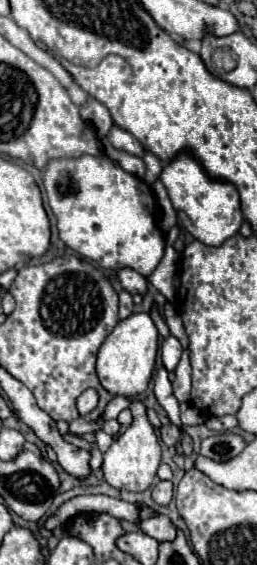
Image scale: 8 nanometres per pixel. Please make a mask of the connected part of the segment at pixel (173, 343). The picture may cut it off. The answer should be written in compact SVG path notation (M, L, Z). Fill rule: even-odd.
M169 336L163 340L163 346L161 346L161 360L163 360L163 366L167 372L173 372L179 364L179 358L181 358L181 344L175 336Z

